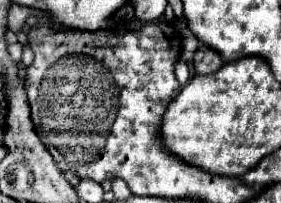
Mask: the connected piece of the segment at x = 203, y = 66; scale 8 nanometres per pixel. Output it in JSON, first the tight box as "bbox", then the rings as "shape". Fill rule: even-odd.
{"bbox":[194,45,224,73],"shape":[[[202,45],[196,51],[196,55],[194,55],[194,69],[196,69],[196,73],[214,73],[222,65],[224,65],[222,57],[214,49],[210,49],[206,45]]]}

